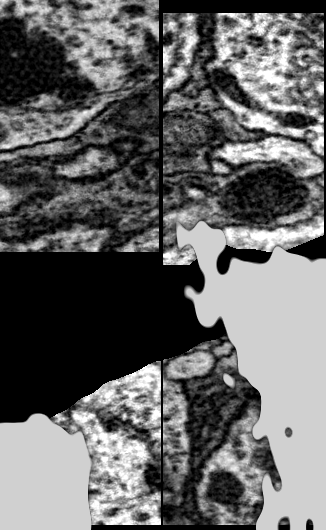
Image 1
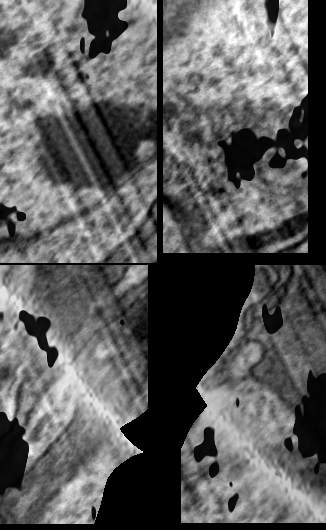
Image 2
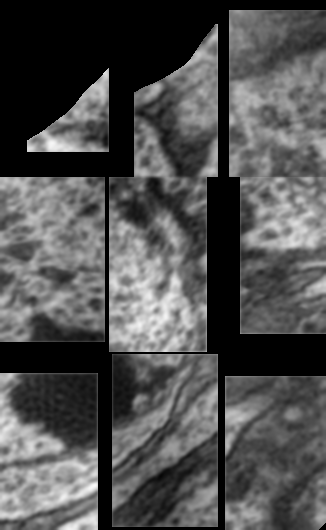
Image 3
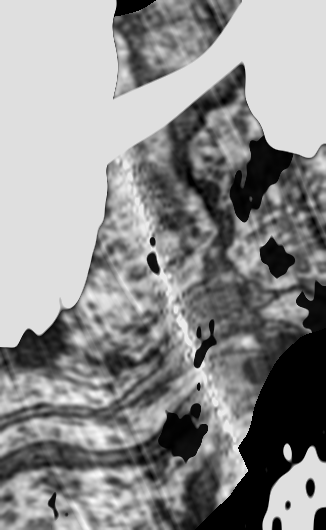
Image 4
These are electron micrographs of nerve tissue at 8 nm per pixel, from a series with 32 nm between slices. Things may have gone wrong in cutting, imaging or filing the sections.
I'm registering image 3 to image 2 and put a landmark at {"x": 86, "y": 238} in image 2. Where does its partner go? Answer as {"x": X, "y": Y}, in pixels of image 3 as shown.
{"x": 33, "y": 485}

